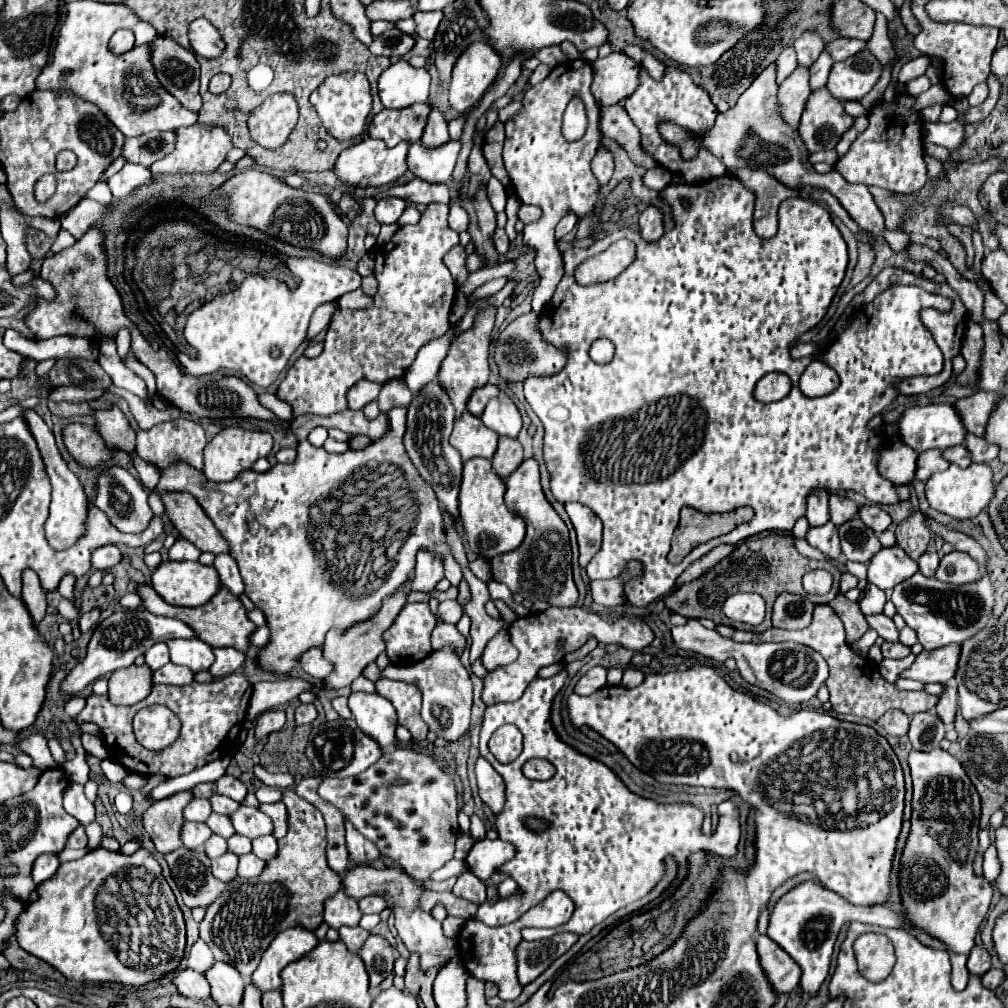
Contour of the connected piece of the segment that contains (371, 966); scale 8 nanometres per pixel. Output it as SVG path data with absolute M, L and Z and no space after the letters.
M369 935L359 951L365 969L369 973L371 987L377 987L385 977L393 973L393 947L381 935Z

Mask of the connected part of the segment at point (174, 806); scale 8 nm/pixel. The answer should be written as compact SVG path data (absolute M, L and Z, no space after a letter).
M191 791L175 793L167 799L155 801L143 815L143 827L151 835L155 849L159 853L171 853L179 849L181 843L181 827L185 823L183 819L183 807L193 799Z

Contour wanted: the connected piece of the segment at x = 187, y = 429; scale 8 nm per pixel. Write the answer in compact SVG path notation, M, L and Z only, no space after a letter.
M175 419L167 423L159 423L149 431L139 431L137 433L137 455L155 465L157 469L163 469L165 465L173 465L175 461L185 461L191 467L203 471L203 449L205 449L205 431L199 423L191 419Z

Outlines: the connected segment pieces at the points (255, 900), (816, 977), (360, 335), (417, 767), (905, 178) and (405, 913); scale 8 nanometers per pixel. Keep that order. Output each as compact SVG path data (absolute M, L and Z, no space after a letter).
M293 790L283 792L283 803L287 805L287 813L289 813L289 833L283 839L279 839L277 859L269 861L265 871L257 879L237 877L231 883L227 883L225 893L221 893L219 899L215 899L215 903L207 907L205 919L199 923L199 937L211 947L215 959L233 965L243 977L253 975L263 951L269 947L269 943L273 941L277 933L285 931L287 927L295 927L295 925L317 929L323 921L325 899L329 899L341 889L341 875L331 871L327 865L325 821L323 821L321 811L313 807L311 803L307 803L305 799L299 799L299 795L295 795Z
M805 881L801 885L797 885L795 889L791 889L787 895L783 895L769 919L769 929L767 935L783 949L787 951L795 963L801 967L803 975L801 975L801 987L805 993L815 995L819 985L825 981L827 971L829 971L829 961L831 961L831 953L833 953L833 945L837 939L837 933L841 929L841 925L845 921L863 921L863 923L873 923L873 925L881 925L881 927L895 927L895 929L907 929L907 933L911 933L913 937L917 937L921 943L927 943L927 947L935 947L935 949L943 949L949 953L951 957L951 965L953 965L953 975L951 975L951 983L957 991L963 991L967 987L967 979L969 979L969 971L967 971L967 955L959 955L959 953L951 953L949 947L945 943L939 943L939 939L927 935L925 931L919 931L917 927L911 927L907 921L905 913L895 913L889 905L875 905L875 907L857 907L847 903L843 897L839 897L835 891L829 891L813 881Z
M431 203L421 215L421 221L417 225L399 227L393 239L379 247L375 255L375 277L379 281L379 291L373 297L373 305L365 309L335 307L331 323L327 327L323 353L317 359L299 357L295 365L287 371L285 379L279 383L277 397L293 405L293 417L305 413L331 415L347 409L347 389L355 385L359 379L369 379L377 383L403 379L405 371L415 361L417 351L431 339L437 339L451 329L449 311L457 293L457 285L455 279L451 277L451 271L445 267L443 257L455 245L459 245L459 233L447 227L447 215L449 215L449 205Z
M397 747L395 751L383 753L379 761L375 761L367 771L359 773L357 777L323 779L319 785L319 795L337 809L341 809L341 813L367 839L371 839L383 855L399 863L417 881L425 881L433 871L441 869L447 861L453 859L455 839L459 833L457 787L453 775L445 771L429 753L421 753L409 747Z
M907 93L895 95L891 103L879 103L869 111L869 127L853 141L849 151L835 163L835 169L849 183L877 185L895 193L908 195L927 183L927 167L923 161L923 119L913 111L915 97Z
M355 867L353 871L347 871L343 879L343 887L347 895L361 899L365 895L381 895L387 901L387 907L391 909L395 917L395 927L399 931L399 937L407 945L409 951L417 951L421 955L421 967L443 967L451 957L455 957L457 941L447 939L441 931L441 923L427 911L419 907L419 895L423 895L423 885L417 885L401 867L385 867L385 869L373 869L373 867Z

